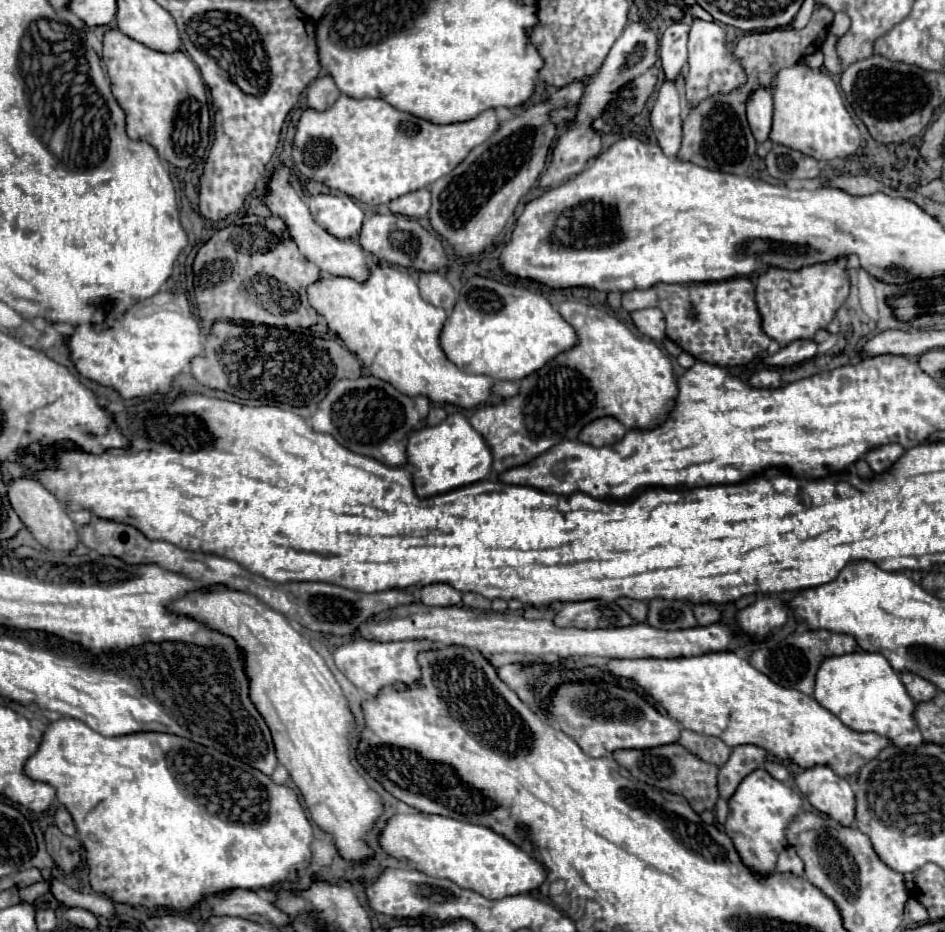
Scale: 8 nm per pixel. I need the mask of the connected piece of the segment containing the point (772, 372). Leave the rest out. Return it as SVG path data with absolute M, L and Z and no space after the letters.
M765 368L751 376L749 384L753 388L779 388L781 386L781 374L775 368Z

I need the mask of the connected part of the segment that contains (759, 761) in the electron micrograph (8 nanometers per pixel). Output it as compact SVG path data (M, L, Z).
M753 744L735 746L729 760L719 768L719 796L729 800L737 790L739 782L751 774L753 770L761 768L767 758L767 752Z

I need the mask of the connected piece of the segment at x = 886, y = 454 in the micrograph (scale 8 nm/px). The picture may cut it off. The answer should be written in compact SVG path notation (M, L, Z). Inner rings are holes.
M885 444L885 446L877 446L865 452L865 462L871 466L873 472L885 472L893 462L897 462L901 454L903 454L903 446Z

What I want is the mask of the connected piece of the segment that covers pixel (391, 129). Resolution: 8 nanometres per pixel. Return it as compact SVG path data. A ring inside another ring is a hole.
M341 94L329 110L317 112L313 108L307 108L301 114L297 122L297 130L295 130L295 140L293 140L295 146L291 150L291 156L297 170L309 180L323 182L331 190L343 192L365 204L389 204L391 200L411 190L419 190L423 186L427 188L429 184L439 180L443 174L449 174L475 146L479 146L479 142L485 142L487 138L491 138L497 124L499 120L497 120L495 110L485 110L477 118L467 120L467 122L439 126L427 120L421 120L413 114L395 110L391 104L387 104L381 98L357 100L357 98Z

